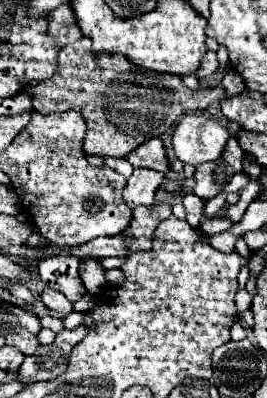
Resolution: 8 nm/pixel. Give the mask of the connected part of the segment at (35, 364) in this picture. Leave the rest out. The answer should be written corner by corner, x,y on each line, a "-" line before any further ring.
77,326
73,330
63,330
57,334
55,342
49,346
39,346
35,354
27,356
19,370
19,380
23,382
39,382
39,380
53,380
59,376
67,362
73,346
85,338
89,326

